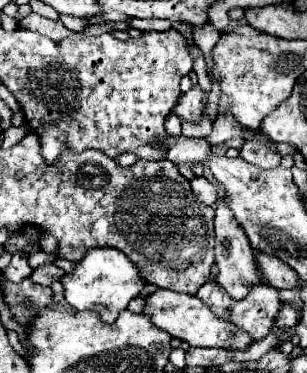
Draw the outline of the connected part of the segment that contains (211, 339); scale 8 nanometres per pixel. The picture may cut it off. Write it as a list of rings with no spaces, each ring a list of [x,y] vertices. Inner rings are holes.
[[[157,289],[149,295],[147,305],[143,309],[151,315],[151,321],[167,331],[171,337],[177,337],[181,341],[187,341],[191,347],[217,347],[217,349],[231,349],[231,351],[247,351],[251,345],[251,335],[245,333],[241,327],[237,327],[231,321],[223,321],[217,317],[199,297],[175,293],[171,289]]]

